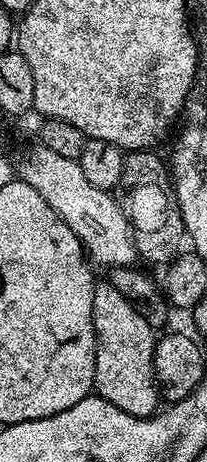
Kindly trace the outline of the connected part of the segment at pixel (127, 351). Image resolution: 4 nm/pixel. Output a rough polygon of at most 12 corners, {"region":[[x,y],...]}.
{"region":[[96,282],[95,393],[130,416],[162,406],[157,331]]}

